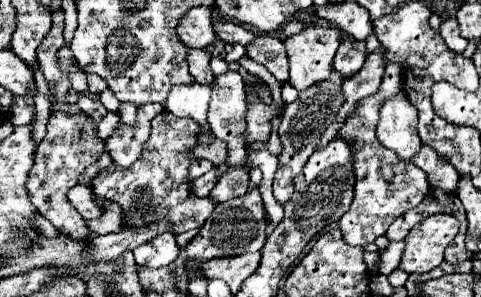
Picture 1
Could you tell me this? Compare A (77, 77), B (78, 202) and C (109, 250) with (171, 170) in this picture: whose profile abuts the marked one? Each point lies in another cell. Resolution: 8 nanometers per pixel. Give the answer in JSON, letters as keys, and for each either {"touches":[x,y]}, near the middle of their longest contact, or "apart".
{"A":"apart","B":{"touches":[96,195]},"C":{"touches":[150,226]}}

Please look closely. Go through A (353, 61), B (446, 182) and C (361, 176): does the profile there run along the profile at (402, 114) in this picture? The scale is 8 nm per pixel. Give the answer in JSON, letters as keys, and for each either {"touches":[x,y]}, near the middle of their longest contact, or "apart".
{"A":"apart","B":{"touches":[416,152]},"C":{"touches":[376,127]}}

